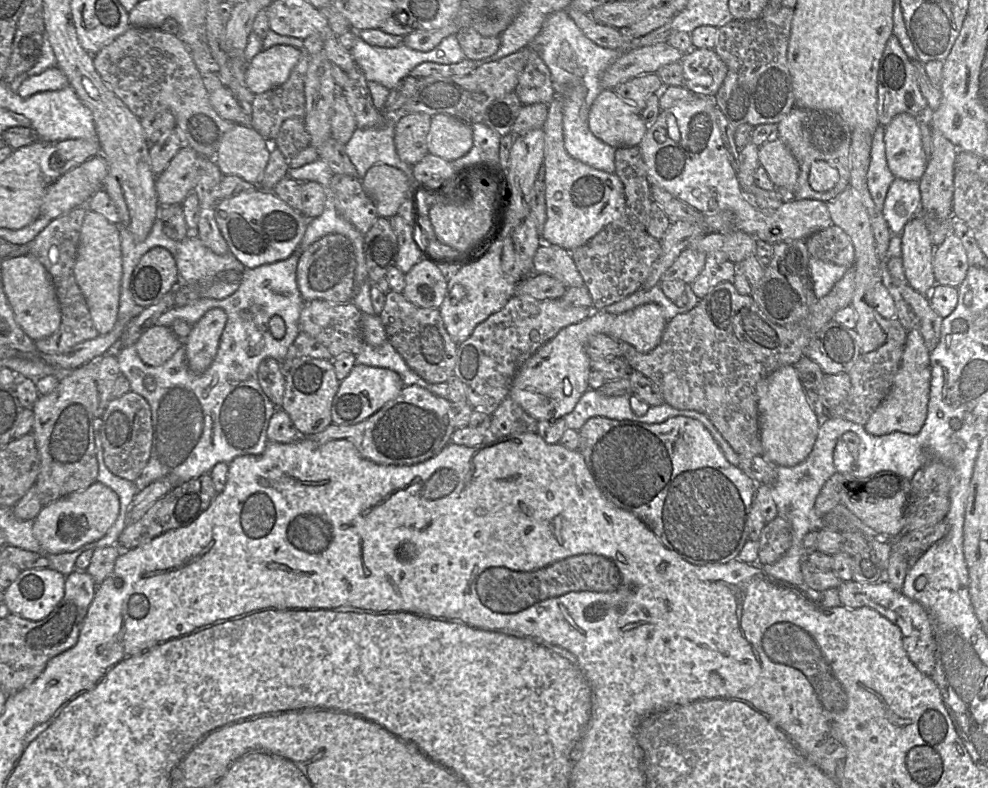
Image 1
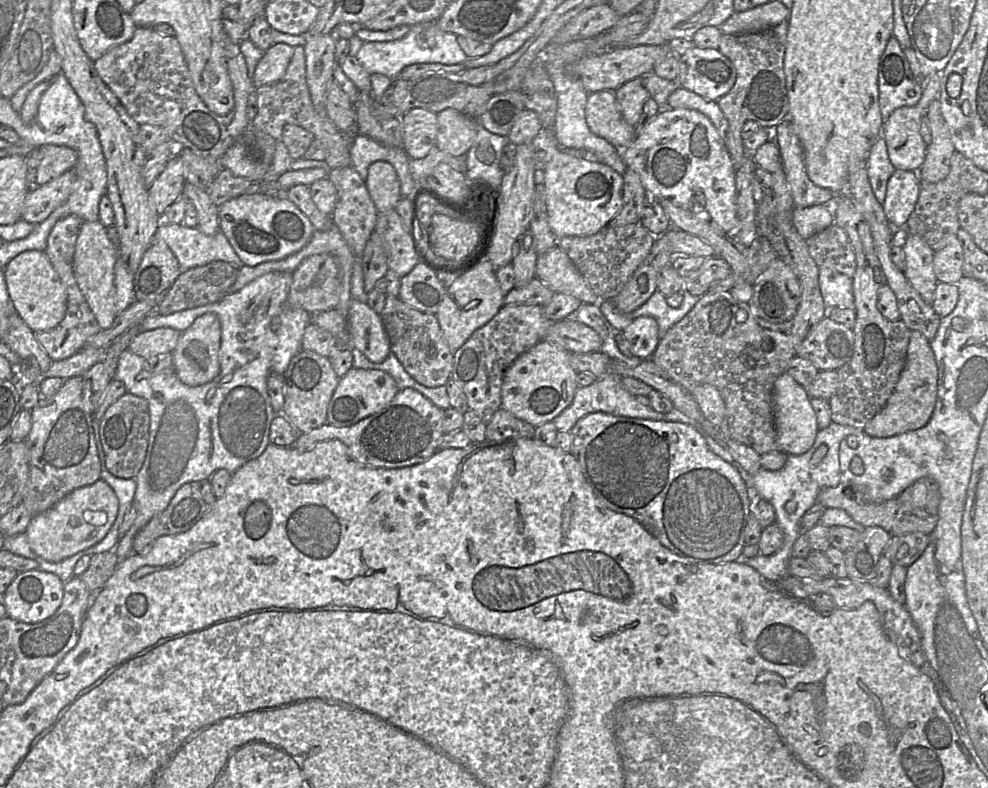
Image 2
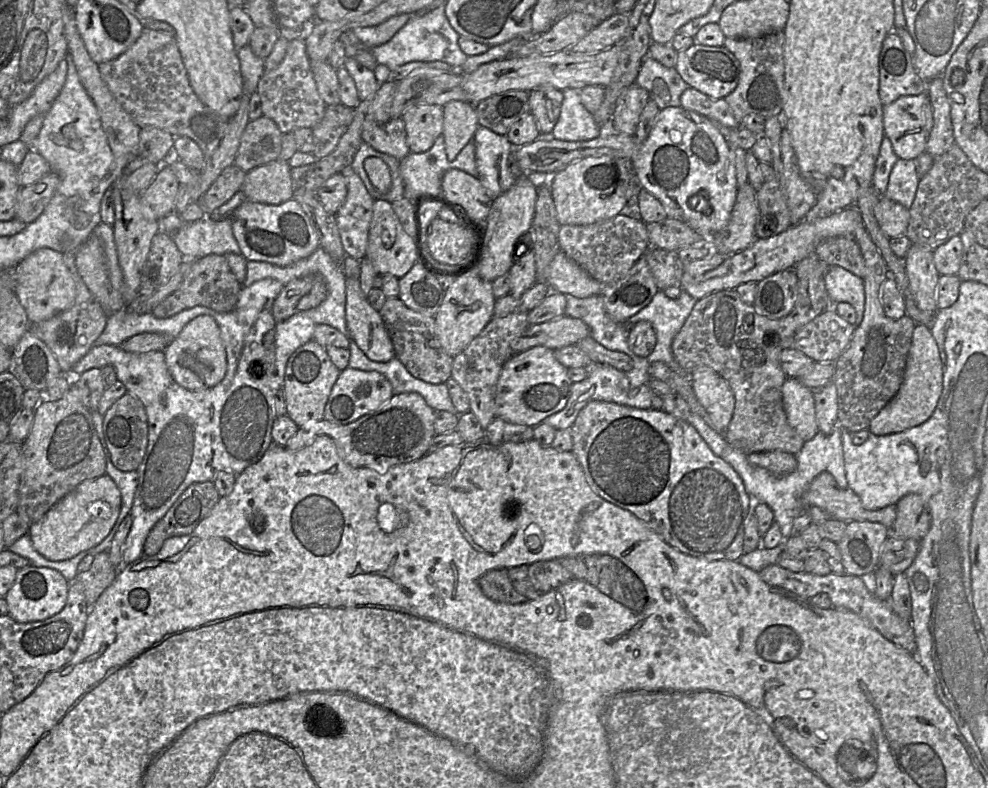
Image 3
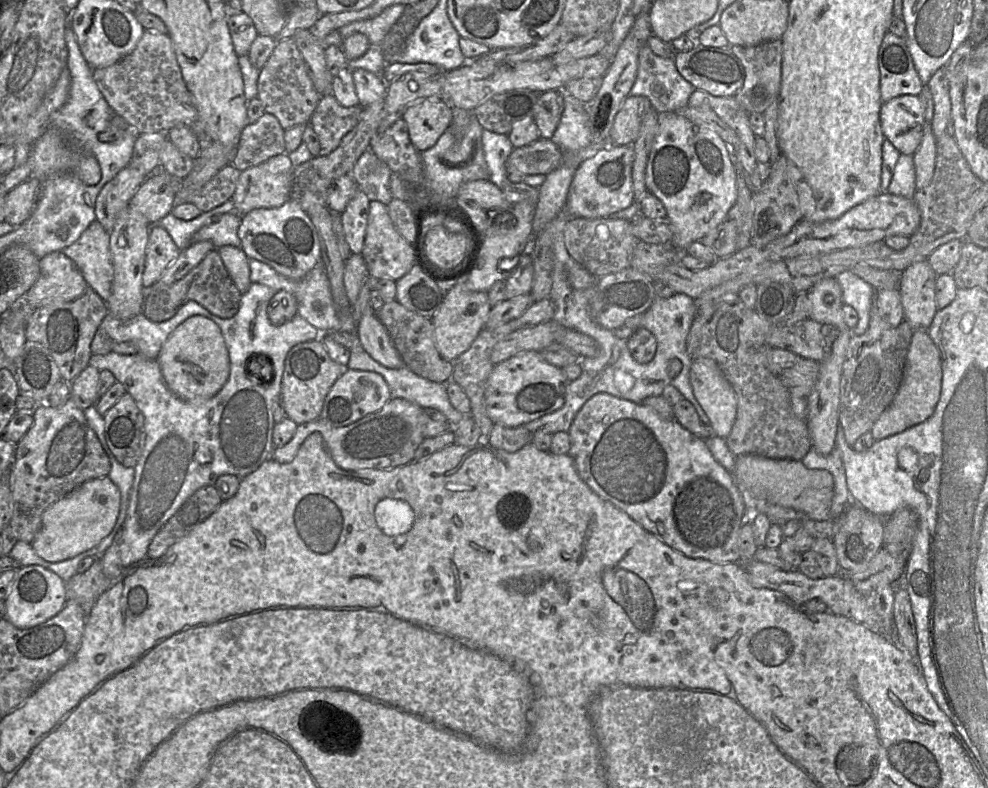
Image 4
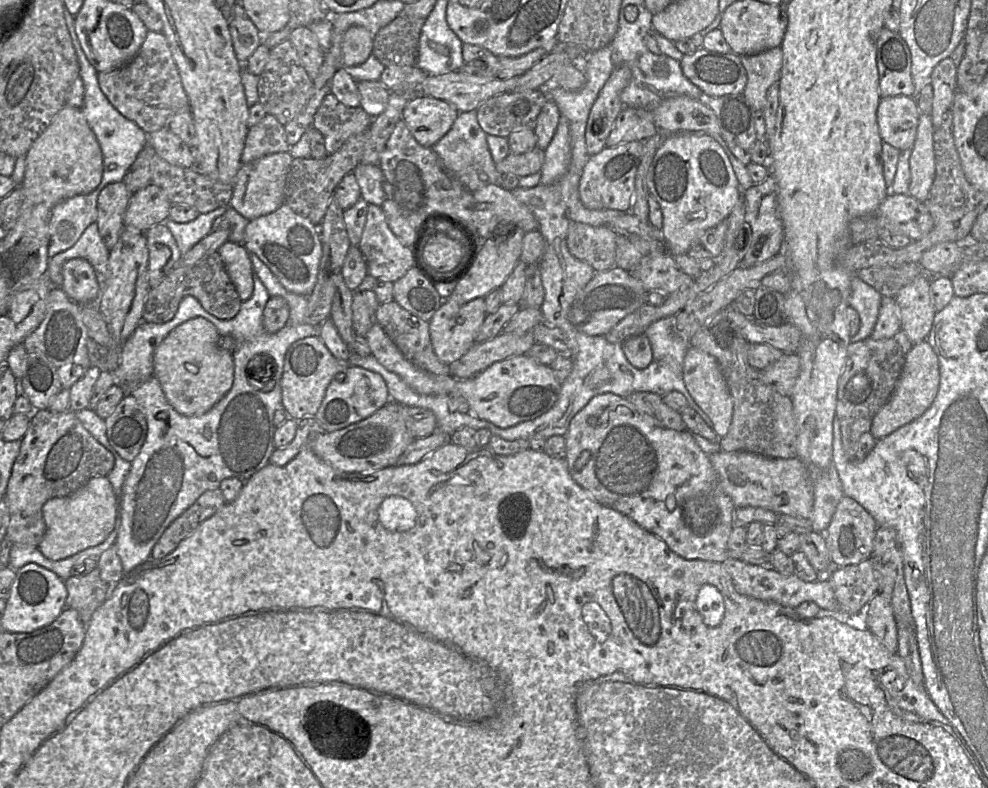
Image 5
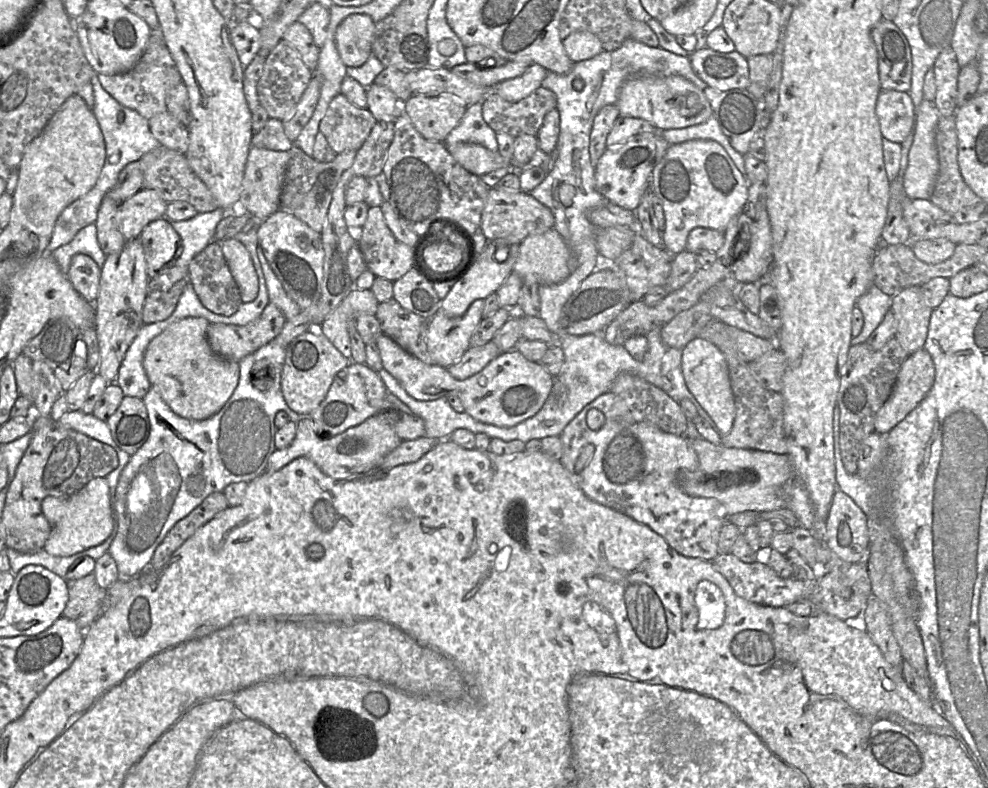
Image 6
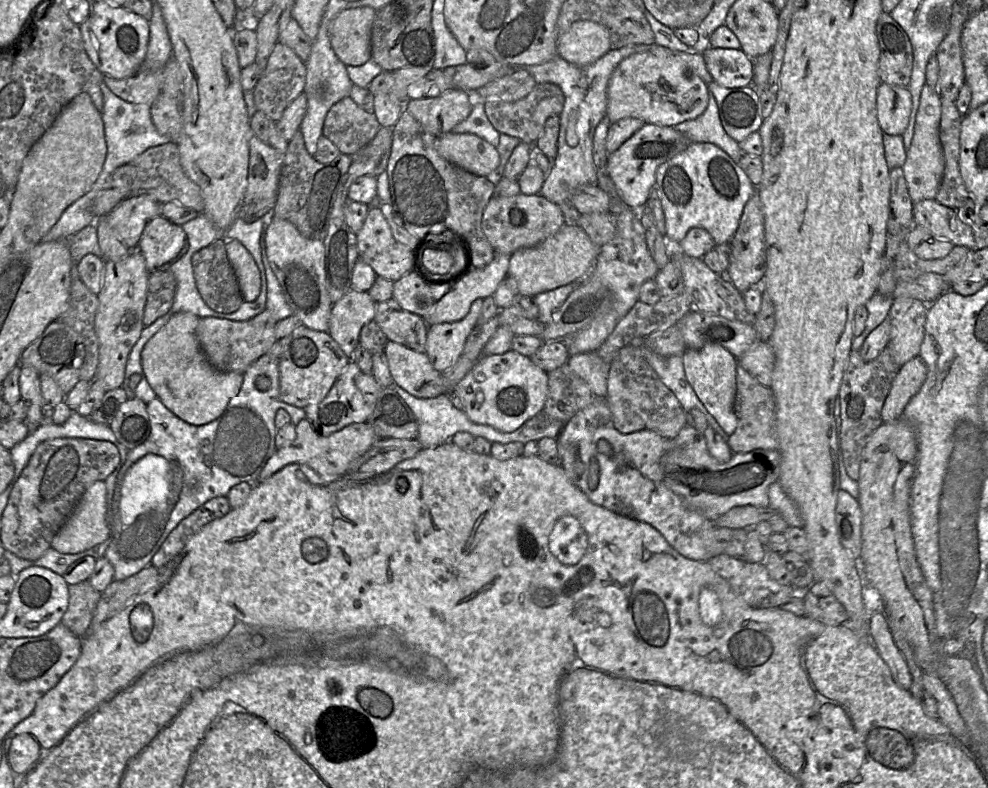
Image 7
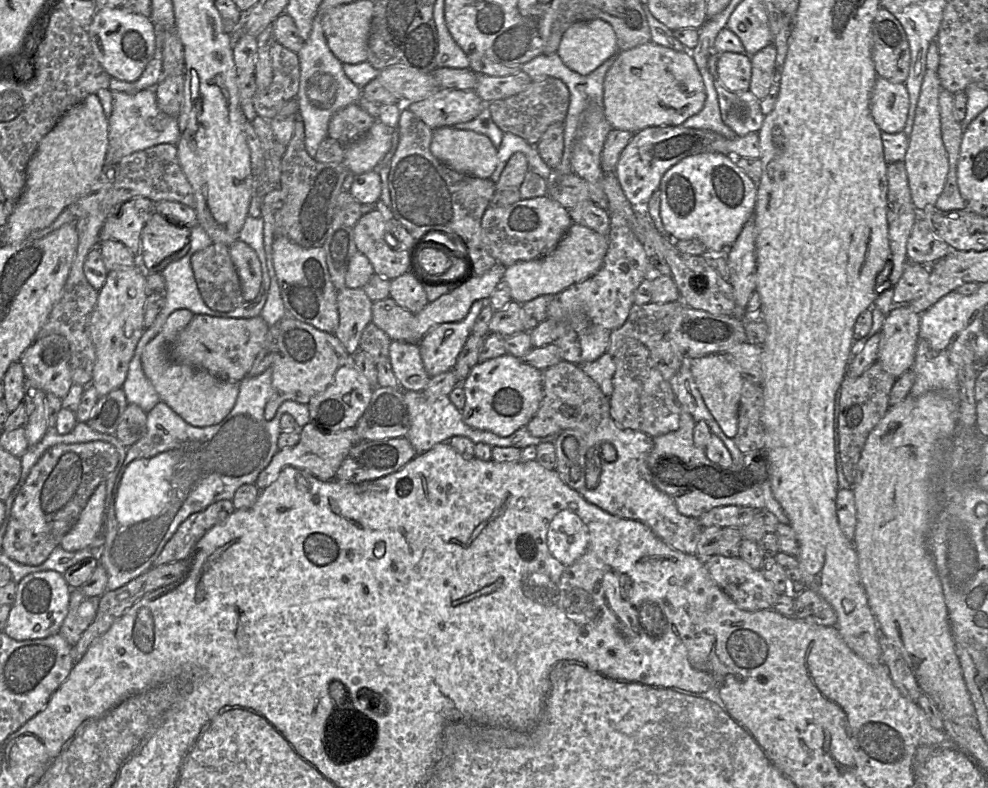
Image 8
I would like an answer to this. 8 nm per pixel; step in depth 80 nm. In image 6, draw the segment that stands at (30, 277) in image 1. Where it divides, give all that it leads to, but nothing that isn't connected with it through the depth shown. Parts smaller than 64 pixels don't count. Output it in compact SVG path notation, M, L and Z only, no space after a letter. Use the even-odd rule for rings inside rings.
M86 254L73 256L67 274L74 289L88 302L94 303L100 289L101 268Z

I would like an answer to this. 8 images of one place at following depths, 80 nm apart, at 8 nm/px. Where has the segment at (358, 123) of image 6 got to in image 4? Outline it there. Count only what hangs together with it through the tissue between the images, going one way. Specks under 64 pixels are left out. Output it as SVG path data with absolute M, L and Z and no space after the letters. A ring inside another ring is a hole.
M333 94L321 96L309 122L319 138L319 156L327 156L339 146L343 137L358 124L362 109L360 105L342 106Z

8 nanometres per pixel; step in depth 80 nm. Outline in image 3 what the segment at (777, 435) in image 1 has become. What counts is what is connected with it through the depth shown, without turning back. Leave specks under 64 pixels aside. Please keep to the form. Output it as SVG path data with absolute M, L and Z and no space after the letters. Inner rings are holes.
M786 378L782 386L782 402L788 424L804 442L810 441L819 432L813 391L799 379Z

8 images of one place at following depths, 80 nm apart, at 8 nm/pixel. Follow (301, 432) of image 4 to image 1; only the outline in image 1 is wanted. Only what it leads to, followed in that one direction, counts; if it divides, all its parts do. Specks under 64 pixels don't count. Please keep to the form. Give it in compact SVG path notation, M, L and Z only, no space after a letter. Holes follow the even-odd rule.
M410 385L410 386L404 386L401 390L400 394L393 400L388 401L382 408L380 408L377 412L375 412L372 416L369 418L361 421L360 423L353 424L353 425L336 425L336 424L330 424L324 431L314 434L309 437L302 437L302 438L311 438L312 440L316 442L327 442L331 440L337 440L337 439L347 439L353 445L356 447L358 452L361 454L361 456L369 461L372 461L376 464L380 465L414 465L421 462L424 462L434 456L436 456L447 444L450 443L450 439L452 434L455 431L455 427L451 423L450 419L450 411L451 411L451 405L452 403L447 398L442 398L439 396L434 395L427 389L418 386L418 385Z

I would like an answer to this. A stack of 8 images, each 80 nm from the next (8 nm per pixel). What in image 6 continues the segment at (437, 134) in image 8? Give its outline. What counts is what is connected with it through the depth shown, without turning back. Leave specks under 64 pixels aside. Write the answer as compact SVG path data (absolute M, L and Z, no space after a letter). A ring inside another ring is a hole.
M462 142L451 145L447 150L466 171L478 177L511 167L498 152L490 151L480 144Z

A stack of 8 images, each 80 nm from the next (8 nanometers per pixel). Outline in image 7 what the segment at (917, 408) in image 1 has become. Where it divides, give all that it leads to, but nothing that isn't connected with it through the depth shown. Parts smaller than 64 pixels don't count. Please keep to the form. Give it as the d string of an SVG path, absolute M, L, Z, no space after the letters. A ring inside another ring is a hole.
M919 355L900 367L882 408L883 422L902 418L907 404L919 392L926 377L927 366Z

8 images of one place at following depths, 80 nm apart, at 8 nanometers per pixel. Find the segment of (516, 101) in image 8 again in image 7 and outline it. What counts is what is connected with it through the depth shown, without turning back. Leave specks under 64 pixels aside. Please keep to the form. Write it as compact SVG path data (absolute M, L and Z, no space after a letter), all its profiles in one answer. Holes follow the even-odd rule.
M553 83L536 84L532 91L516 102L501 99L486 99L485 113L493 127L500 133L520 139L522 142L535 144L544 131L548 118L560 115L565 97L559 86Z

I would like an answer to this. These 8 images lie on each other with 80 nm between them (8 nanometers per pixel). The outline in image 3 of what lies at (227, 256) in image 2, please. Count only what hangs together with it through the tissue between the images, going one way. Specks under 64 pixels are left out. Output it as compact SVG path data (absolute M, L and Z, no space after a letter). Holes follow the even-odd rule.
M240 191L211 215L206 215L203 219L193 223L184 222L179 214L173 212L160 219L159 231L171 235L184 260L194 261L210 254L223 256L227 253L241 254L240 247L233 235L230 215L244 199L244 195Z

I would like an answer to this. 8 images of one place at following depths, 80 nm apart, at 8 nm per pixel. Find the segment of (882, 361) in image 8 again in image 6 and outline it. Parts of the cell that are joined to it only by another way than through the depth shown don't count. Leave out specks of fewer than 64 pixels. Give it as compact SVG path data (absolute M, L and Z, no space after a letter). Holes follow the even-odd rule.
M911 286L892 297L891 308L897 322L895 338L908 355L924 348L932 308L920 286Z

